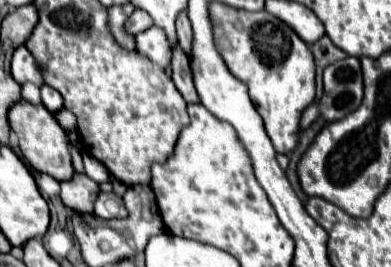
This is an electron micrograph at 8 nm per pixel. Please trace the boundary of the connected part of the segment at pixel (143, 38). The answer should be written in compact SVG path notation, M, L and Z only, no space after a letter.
M151 26L147 32L141 32L135 38L137 50L151 56L151 60L155 60L161 68L171 64L171 42L161 28Z

